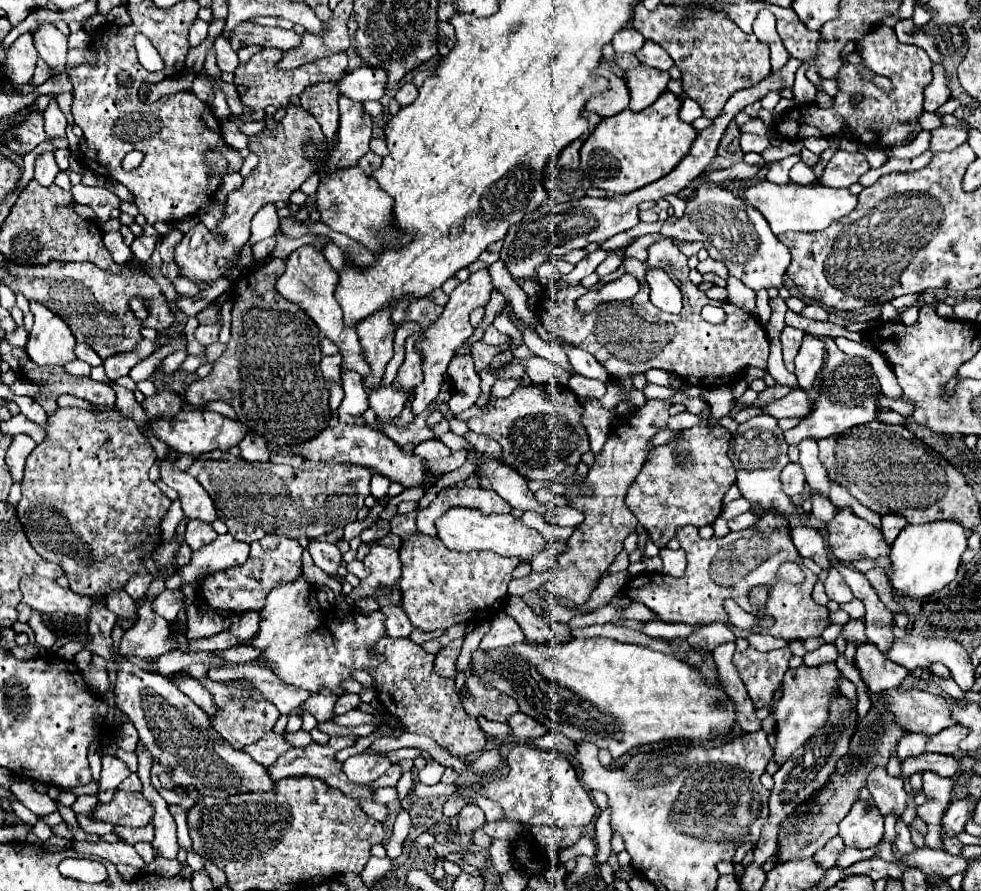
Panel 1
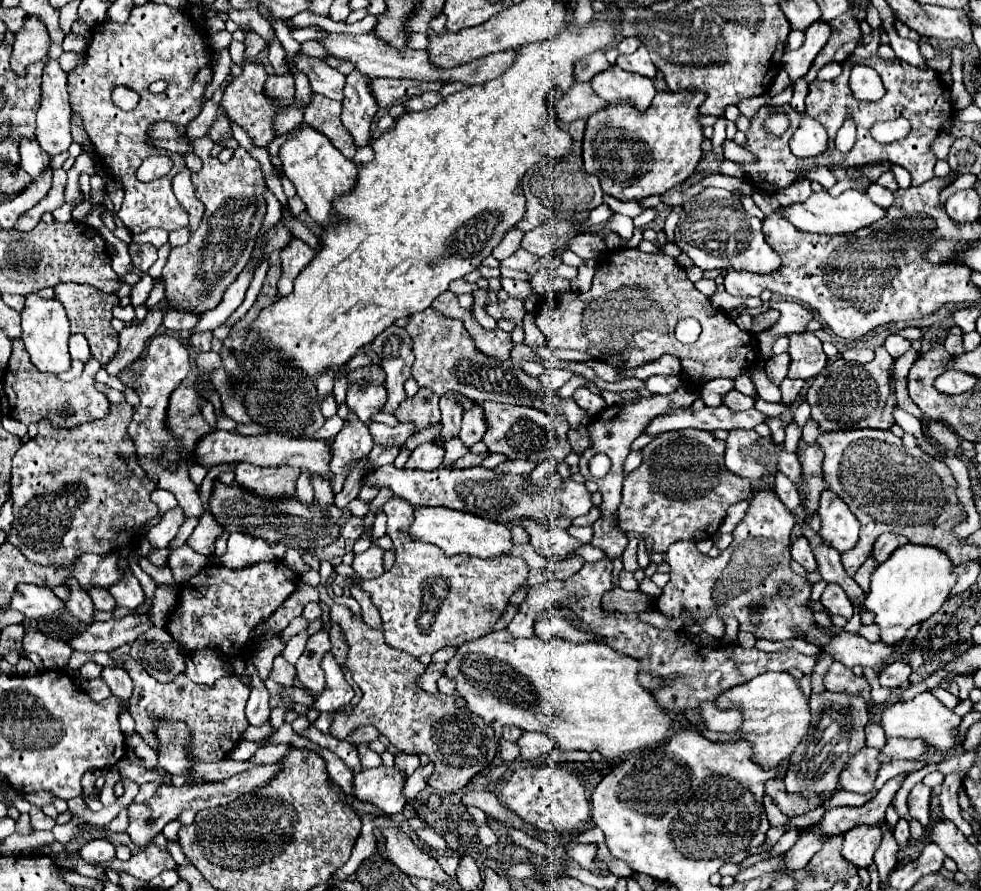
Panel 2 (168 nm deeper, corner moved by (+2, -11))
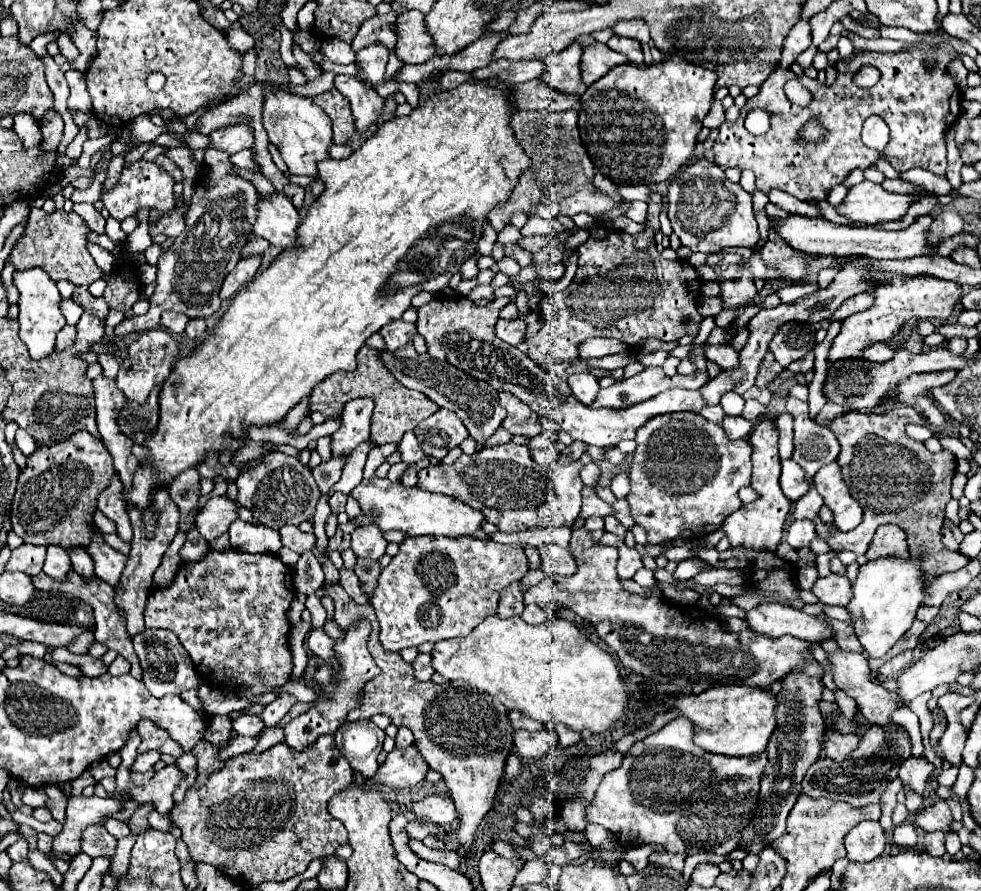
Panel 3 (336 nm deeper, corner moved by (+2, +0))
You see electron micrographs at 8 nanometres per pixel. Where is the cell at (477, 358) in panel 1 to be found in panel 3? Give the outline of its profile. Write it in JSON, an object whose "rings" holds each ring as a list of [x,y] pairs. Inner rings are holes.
{"rings":[[[499,320],[497,322],[497,336],[509,342],[511,346],[519,346],[523,342],[525,330],[527,330],[525,320]]]}

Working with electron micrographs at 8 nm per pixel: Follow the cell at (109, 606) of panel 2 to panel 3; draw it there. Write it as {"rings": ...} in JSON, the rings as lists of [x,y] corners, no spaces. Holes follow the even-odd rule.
{"rings":[[[71,548],[67,550],[69,552],[69,558],[71,558],[71,566],[77,574],[85,576],[85,578],[91,578],[93,576],[93,560],[91,556],[87,554],[85,548]]]}

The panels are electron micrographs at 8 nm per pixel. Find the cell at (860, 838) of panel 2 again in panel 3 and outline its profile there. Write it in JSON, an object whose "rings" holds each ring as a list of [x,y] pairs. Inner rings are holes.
{"rings":[[[861,822],[845,836],[847,858],[855,862],[871,862],[885,850],[887,838],[879,822]]]}

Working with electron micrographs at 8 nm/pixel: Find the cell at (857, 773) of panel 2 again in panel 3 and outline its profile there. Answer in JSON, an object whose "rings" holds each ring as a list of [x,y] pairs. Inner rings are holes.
{"rings":[[[827,730],[825,734],[825,754],[837,762],[843,762],[851,750],[859,744],[857,734],[839,734],[839,730]]]}

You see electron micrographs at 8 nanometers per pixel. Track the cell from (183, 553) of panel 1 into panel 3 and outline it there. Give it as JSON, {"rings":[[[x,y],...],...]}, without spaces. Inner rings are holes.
{"rings":[[[193,528],[189,534],[187,534],[187,540],[181,548],[181,558],[185,562],[199,562],[201,558],[205,558],[209,552],[209,542],[203,540],[203,536],[199,534],[197,528]]]}

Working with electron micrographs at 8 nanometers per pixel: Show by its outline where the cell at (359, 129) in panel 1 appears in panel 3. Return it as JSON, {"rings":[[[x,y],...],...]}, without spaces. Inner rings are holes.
{"rings":[[[373,42],[371,46],[365,46],[357,52],[357,68],[359,68],[359,80],[377,86],[385,82],[385,66],[387,66],[389,50],[381,42]]]}

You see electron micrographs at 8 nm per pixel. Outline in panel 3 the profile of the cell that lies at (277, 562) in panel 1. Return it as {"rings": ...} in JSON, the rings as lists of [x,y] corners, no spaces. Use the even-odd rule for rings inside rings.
{"rings":[[[231,548],[223,552],[209,550],[209,554],[199,562],[181,564],[171,586],[151,590],[143,614],[145,628],[173,630],[195,662],[195,668],[201,674],[221,676],[225,688],[267,694],[273,692],[273,688],[283,686],[291,674],[287,610],[293,596],[291,568],[285,566],[275,554],[247,554]]]}

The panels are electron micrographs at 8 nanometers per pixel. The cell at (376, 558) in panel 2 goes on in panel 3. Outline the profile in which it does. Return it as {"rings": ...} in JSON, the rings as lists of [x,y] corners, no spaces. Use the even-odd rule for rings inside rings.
{"rings":[[[363,524],[363,526],[359,526],[359,528],[353,532],[351,548],[353,548],[355,556],[379,560],[379,558],[385,554],[387,540],[385,540],[383,534],[377,530],[377,526],[373,526],[373,524]]]}

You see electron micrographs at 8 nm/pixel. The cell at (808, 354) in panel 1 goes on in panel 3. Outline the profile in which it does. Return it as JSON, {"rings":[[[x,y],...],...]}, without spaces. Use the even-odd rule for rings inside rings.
{"rings":[[[787,322],[787,324],[779,326],[777,334],[771,338],[771,342],[769,342],[769,352],[773,352],[773,354],[775,354],[775,360],[777,360],[783,368],[787,368],[791,362],[799,360],[799,358],[805,356],[809,350],[813,350],[813,346],[815,346],[815,328],[813,328],[811,324],[807,324],[807,322]]]}

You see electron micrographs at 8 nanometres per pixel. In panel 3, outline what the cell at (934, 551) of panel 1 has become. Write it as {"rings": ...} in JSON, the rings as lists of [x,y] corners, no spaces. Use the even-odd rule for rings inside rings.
{"rings":[[[879,558],[875,562],[867,562],[865,566],[859,568],[857,580],[851,584],[853,598],[847,604],[847,610],[851,612],[851,626],[855,630],[855,636],[859,638],[859,642],[869,658],[885,656],[893,648],[893,644],[911,628],[911,624],[915,620],[915,612],[925,598],[925,586],[919,584],[919,578],[923,578],[925,574],[919,570],[919,566],[921,566],[921,562],[911,560],[911,558],[907,558],[907,560],[905,558]]]}

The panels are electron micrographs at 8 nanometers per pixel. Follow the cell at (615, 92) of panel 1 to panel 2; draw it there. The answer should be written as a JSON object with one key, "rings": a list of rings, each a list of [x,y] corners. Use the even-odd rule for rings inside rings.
{"rings":[[[575,83],[561,101],[553,101],[549,107],[555,119],[571,123],[577,119],[587,121],[587,117],[591,117],[599,109],[605,109],[607,103],[591,89],[591,83]]]}

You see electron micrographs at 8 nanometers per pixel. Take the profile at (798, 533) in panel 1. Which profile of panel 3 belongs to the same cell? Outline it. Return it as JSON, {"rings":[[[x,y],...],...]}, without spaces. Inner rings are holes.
{"rings":[[[795,520],[787,530],[787,542],[795,550],[809,546],[809,542],[813,538],[815,538],[815,522],[811,522],[811,520]]]}

